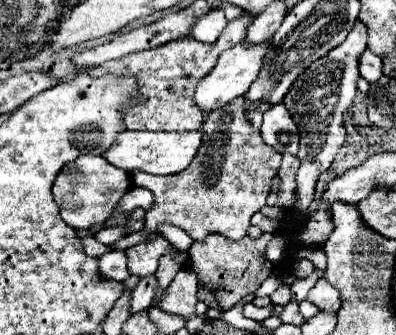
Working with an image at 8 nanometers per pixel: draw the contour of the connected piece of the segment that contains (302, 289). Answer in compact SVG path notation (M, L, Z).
M314 269L313 273L309 277L297 279L290 287L291 300L296 301L297 303L306 300L308 292L322 276L322 273L320 273L317 269Z

